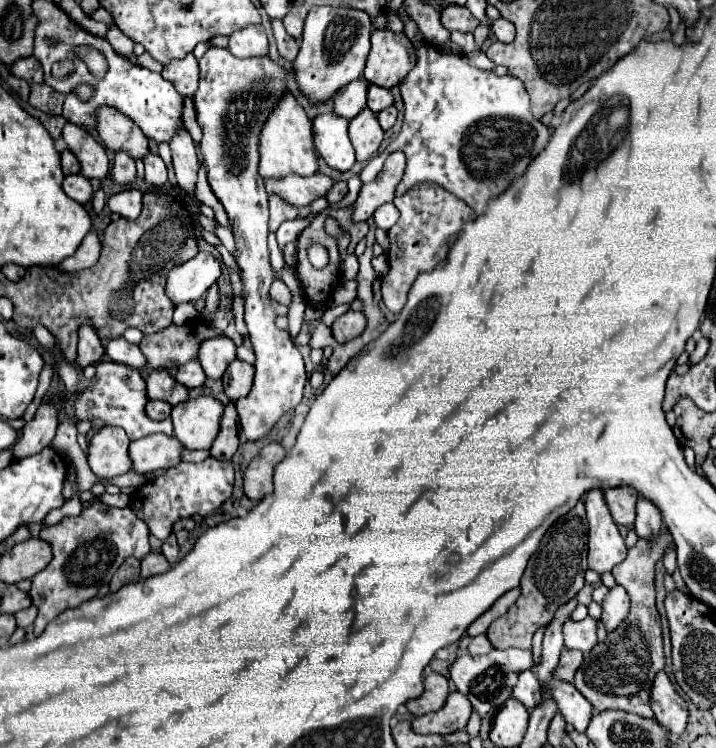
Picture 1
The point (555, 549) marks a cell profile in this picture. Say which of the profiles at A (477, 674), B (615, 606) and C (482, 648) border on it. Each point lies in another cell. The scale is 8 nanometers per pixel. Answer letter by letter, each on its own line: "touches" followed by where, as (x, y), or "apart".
A: touches (511, 647)
B: apart
C: touches (489, 640)

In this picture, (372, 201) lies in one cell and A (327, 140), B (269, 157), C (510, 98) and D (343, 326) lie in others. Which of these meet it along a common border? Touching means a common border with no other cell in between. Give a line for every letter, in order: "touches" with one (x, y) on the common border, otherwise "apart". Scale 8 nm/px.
A: apart
B: apart
C: touches (383, 166)
D: apart

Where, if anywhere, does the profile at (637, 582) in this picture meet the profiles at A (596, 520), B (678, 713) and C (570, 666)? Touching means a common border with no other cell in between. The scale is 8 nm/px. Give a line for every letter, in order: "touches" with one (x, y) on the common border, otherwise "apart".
A: touches (621, 561)
B: touches (650, 694)
C: touches (578, 668)

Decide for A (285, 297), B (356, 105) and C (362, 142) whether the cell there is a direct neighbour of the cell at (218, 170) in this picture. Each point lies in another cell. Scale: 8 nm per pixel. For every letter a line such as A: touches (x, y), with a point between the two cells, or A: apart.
A: touches (269, 289)
B: apart
C: apart

